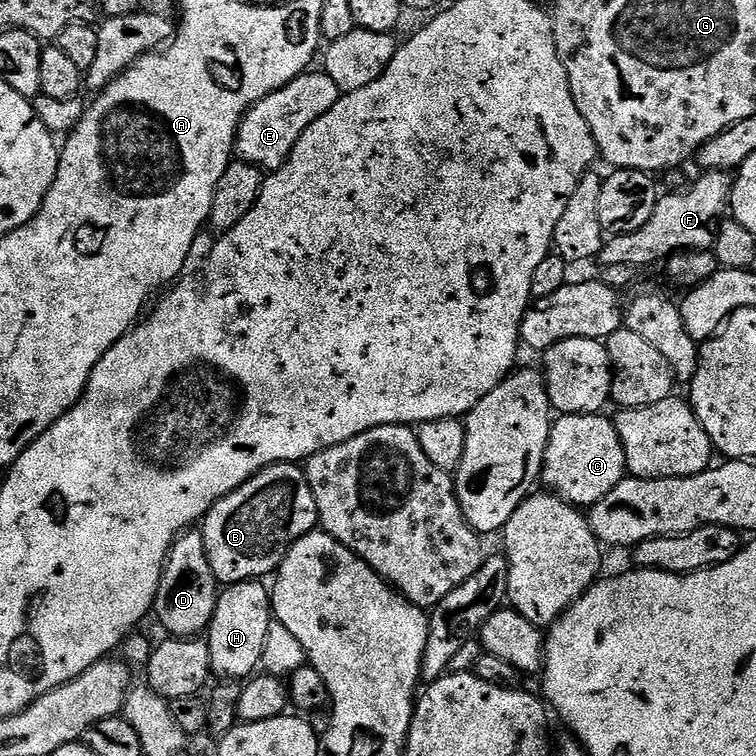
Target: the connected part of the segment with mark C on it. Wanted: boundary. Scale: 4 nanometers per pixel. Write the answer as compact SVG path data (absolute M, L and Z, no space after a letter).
M604 414L561 415L553 423L542 473L542 484L548 487L545 489L549 493L560 496L570 504L591 506L606 498L606 494L610 494L610 490L626 478L626 454L615 423L606 417Z

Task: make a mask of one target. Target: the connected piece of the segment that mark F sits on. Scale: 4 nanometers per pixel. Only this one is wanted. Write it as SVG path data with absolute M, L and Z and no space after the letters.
M704 172L701 177L701 180L694 181L685 192L661 195L660 201L654 206L654 214L650 214L650 222L646 222L642 230L634 230L634 234L611 237L604 245L602 260L616 268L644 268L647 264L656 264L659 260L667 261L682 252L706 252L715 249L720 225L730 208L734 176L731 172Z

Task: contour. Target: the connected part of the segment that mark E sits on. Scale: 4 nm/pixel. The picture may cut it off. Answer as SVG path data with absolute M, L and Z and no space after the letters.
M324 71L303 72L248 109L236 135L235 155L265 173L276 172L288 160L290 150L294 150L298 138L306 134L306 126L318 122L318 118L322 118L322 114L326 114L326 110L330 110L341 95L340 88L334 86L334 78L330 78Z

